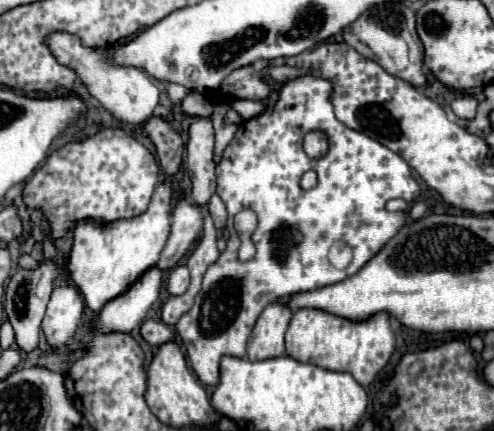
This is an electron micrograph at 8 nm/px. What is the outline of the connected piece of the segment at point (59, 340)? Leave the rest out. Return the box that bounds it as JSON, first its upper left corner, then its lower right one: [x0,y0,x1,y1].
[42,285,84,347]

